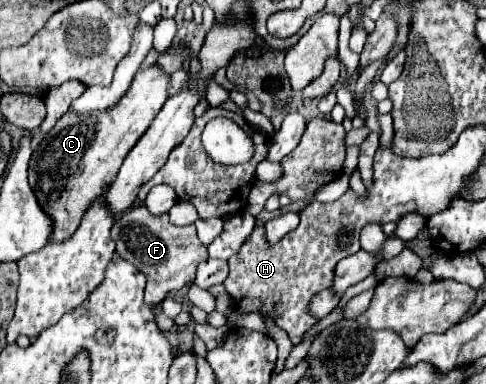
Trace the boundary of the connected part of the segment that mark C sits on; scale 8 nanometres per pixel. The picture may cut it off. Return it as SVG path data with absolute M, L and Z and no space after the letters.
M151 66L137 72L127 94L103 112L67 112L39 142L29 162L29 186L37 196L39 206L53 220L51 242L65 242L75 234L83 214L115 180L123 158L147 132L157 112L167 100L169 76Z

